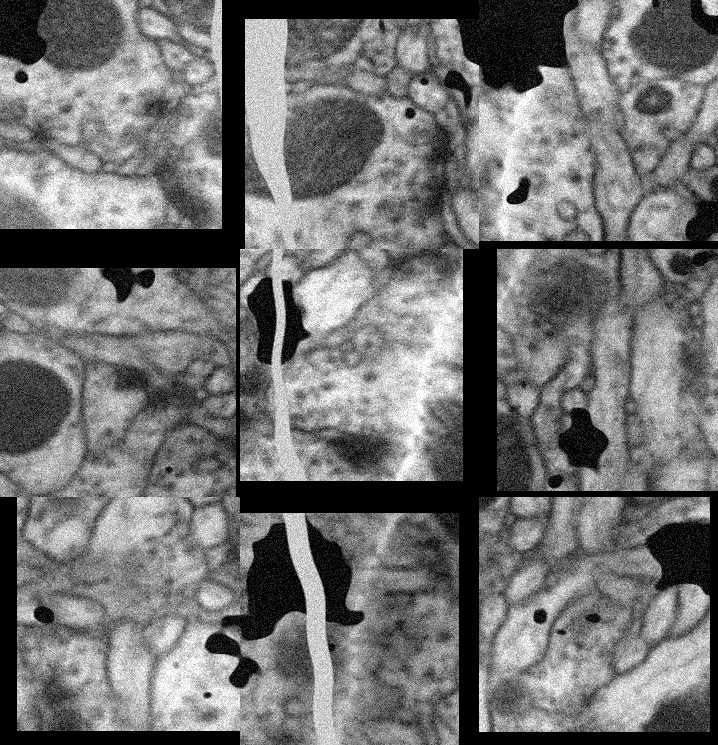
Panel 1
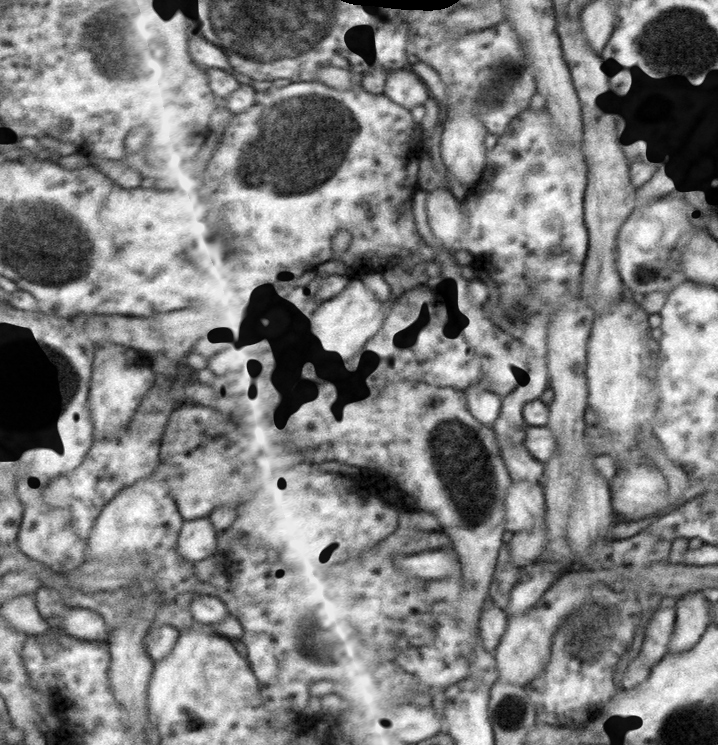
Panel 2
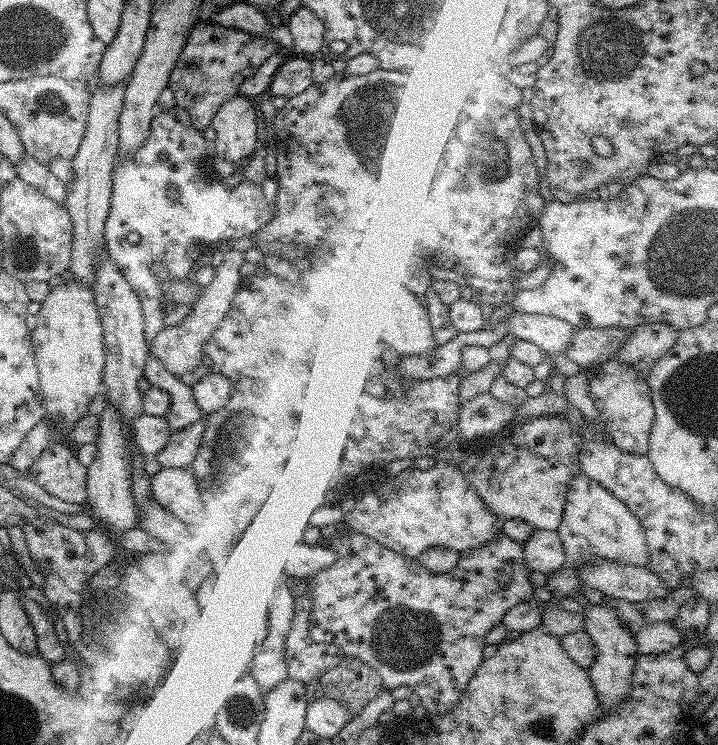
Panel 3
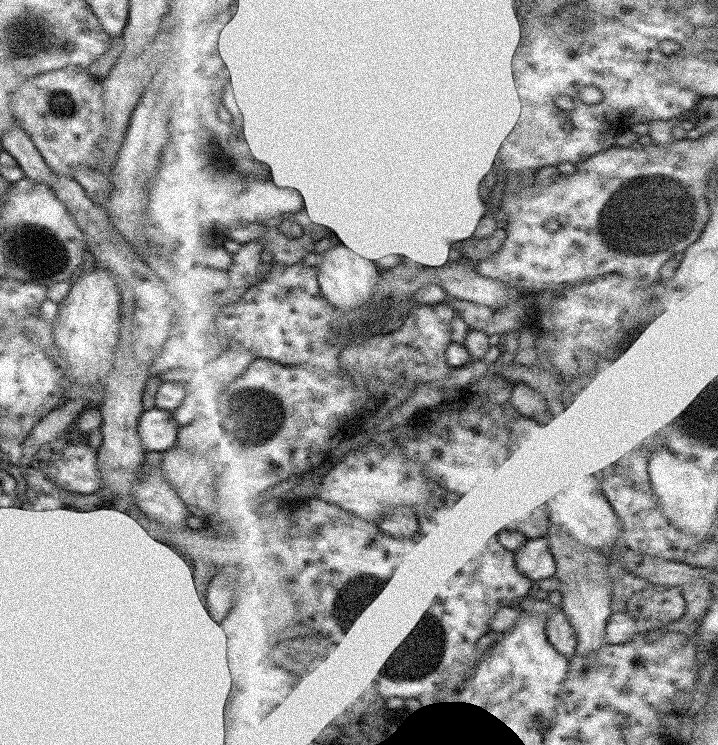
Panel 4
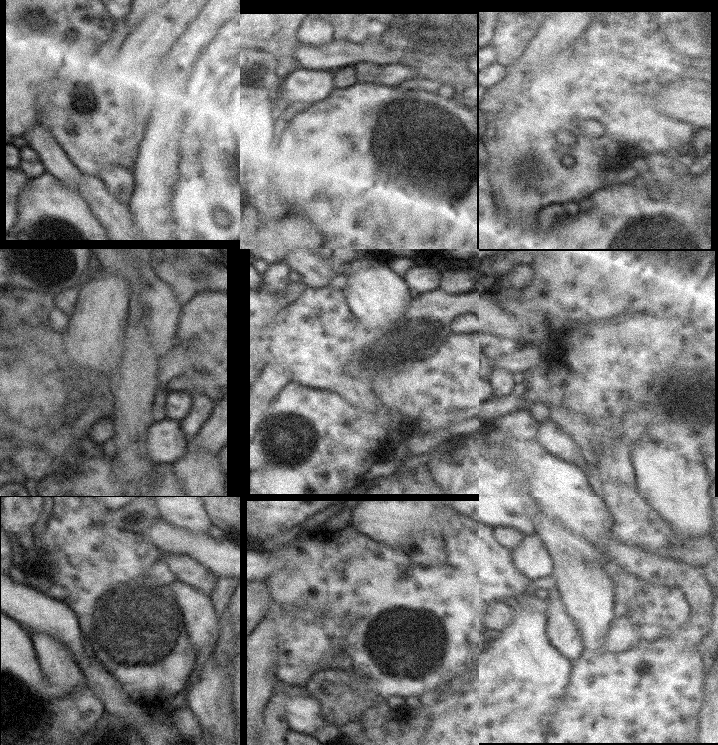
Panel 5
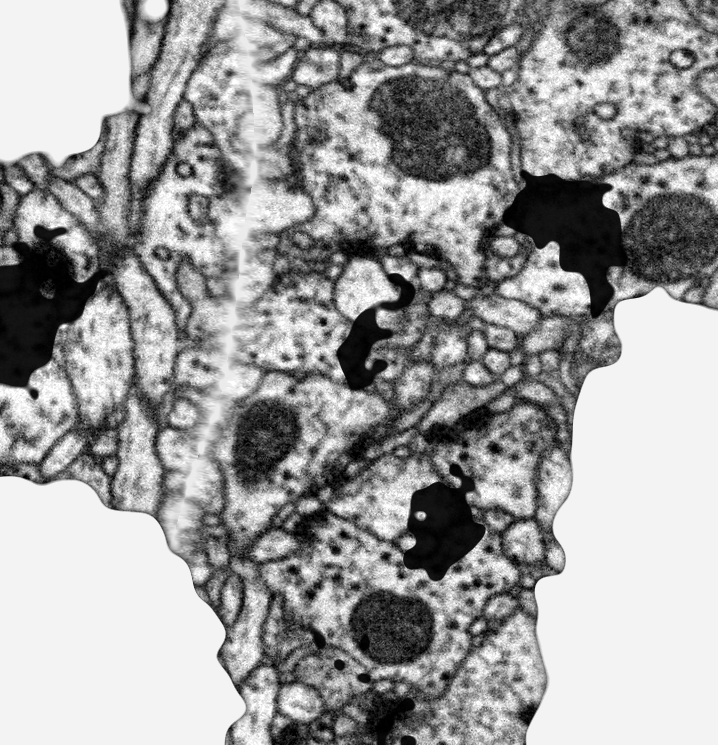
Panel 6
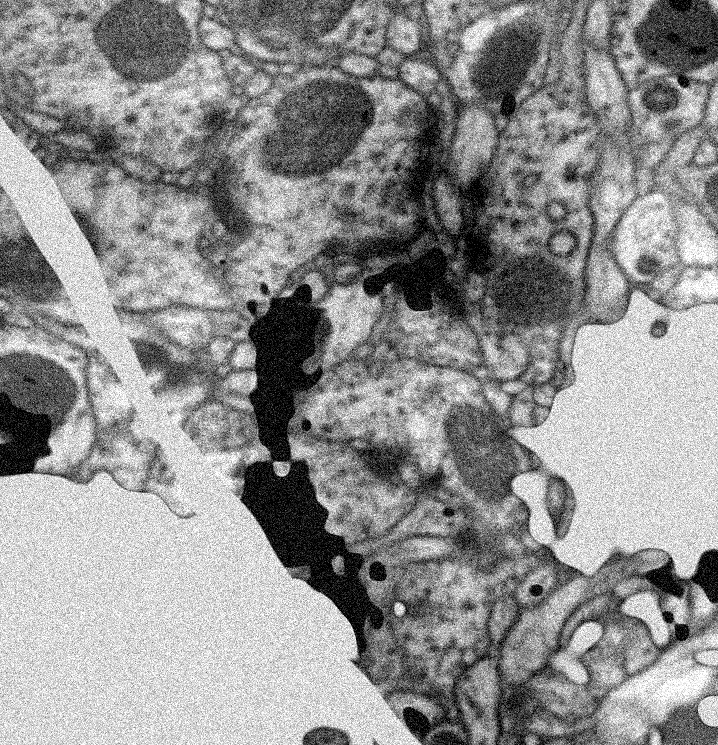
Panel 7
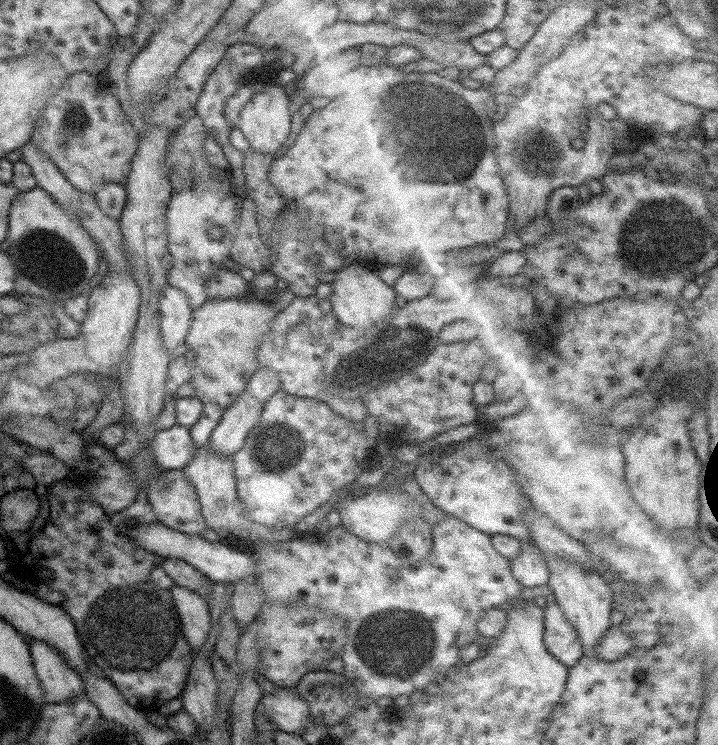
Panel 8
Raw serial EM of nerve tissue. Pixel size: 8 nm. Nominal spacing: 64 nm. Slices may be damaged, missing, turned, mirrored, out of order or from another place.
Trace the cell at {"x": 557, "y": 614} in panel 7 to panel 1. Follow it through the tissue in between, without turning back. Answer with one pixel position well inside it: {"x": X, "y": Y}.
{"x": 522, "y": 642}

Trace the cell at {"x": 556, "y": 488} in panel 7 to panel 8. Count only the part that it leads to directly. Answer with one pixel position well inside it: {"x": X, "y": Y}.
{"x": 211, "y": 472}

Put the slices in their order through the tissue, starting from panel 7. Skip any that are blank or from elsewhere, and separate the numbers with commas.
7, 1, 2, 3, 6, 4, 5, 8

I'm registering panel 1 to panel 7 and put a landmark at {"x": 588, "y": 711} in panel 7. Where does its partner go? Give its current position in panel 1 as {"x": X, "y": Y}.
{"x": 577, "y": 709}

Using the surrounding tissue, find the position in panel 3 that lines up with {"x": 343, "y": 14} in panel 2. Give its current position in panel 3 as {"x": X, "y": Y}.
{"x": 350, "y": 3}

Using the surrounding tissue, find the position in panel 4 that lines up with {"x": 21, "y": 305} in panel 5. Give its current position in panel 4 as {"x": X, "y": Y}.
{"x": 13, "y": 297}

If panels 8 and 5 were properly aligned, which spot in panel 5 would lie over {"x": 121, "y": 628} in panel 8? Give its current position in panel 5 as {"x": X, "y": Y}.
{"x": 125, "y": 623}

